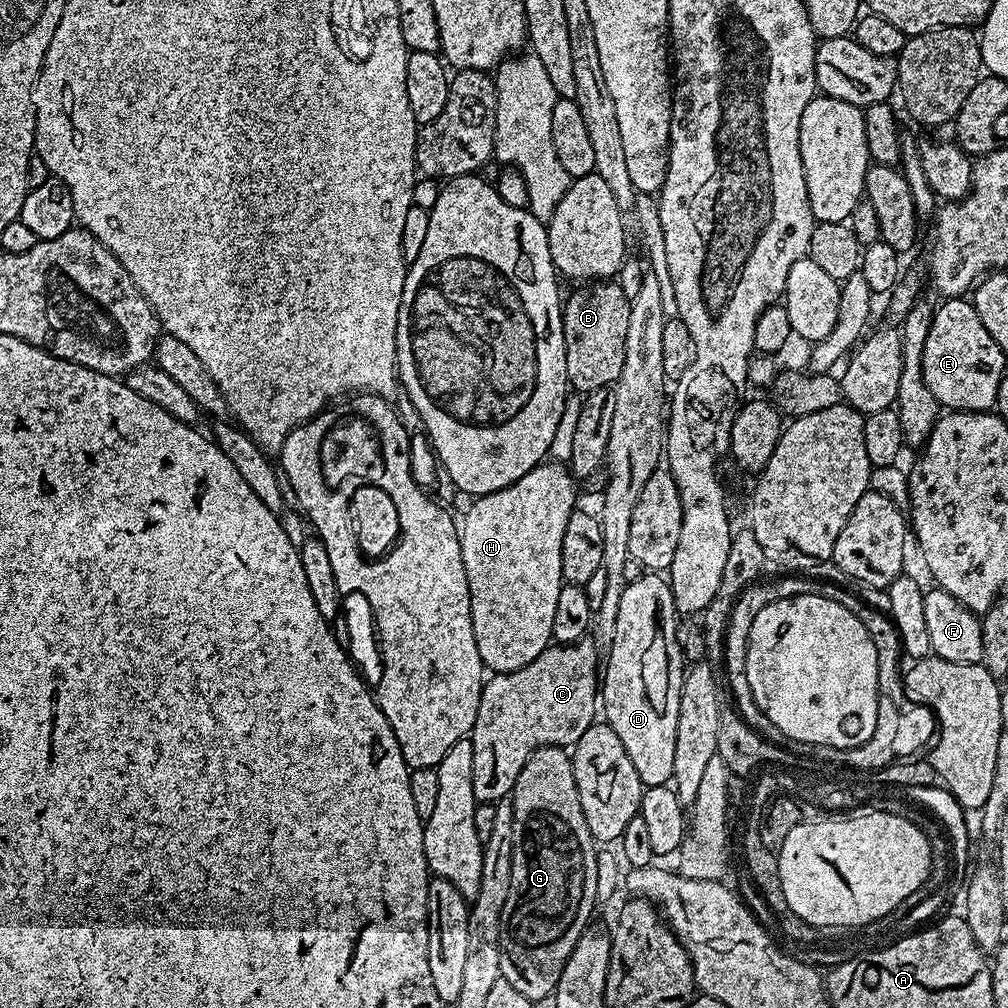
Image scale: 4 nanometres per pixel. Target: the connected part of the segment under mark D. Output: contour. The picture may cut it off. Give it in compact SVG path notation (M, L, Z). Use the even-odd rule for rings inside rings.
M644 574L637 581L626 584L618 605L617 621L610 633L612 649L608 652L608 664L602 668L602 716L622 738L634 770L638 770L641 785L658 787L673 779L674 750L678 738L678 710L682 698L682 686L686 675L686 661L681 637L676 637L678 613L672 586L660 574Z

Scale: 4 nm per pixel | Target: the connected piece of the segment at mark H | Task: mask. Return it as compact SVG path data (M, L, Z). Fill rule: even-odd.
M541 462L534 470L522 474L522 478L518 478L518 482L514 482L497 492L475 497L470 514L462 517L462 523L459 525L458 531L460 533L460 549L462 550L462 566L466 570L466 582L470 590L470 614L472 615L474 642L478 642L478 654L489 673L495 674L497 672L518 670L522 666L534 662L534 658L538 658L538 654L545 652L553 643L554 609L558 603L560 586L565 583L562 574L562 538L566 538L566 526L570 522L572 513L577 511L578 508L578 504L576 504L576 487L578 487L578 481L575 475L563 463Z

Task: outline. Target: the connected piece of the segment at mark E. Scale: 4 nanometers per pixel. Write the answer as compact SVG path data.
M945 299L939 309L935 309L932 325L926 334L926 350L922 354L922 370L926 386L934 394L934 398L945 409L957 412L992 412L998 398L998 388L1006 374L1006 357L990 336L990 330L978 318L978 310L971 299Z

